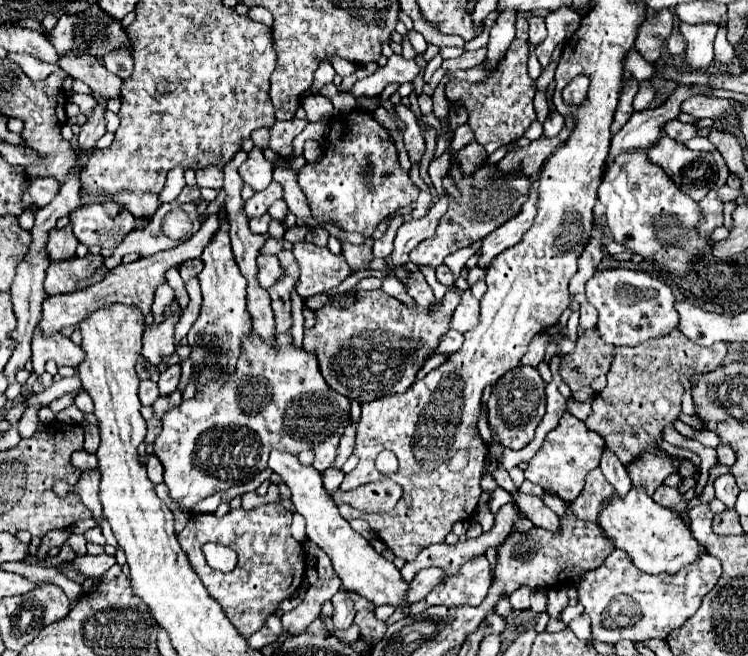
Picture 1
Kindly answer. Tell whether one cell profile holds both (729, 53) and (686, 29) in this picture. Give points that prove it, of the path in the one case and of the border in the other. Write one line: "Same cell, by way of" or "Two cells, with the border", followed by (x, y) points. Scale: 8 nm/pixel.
Two cells, with the border (716, 63), (713, 46), (719, 27)

